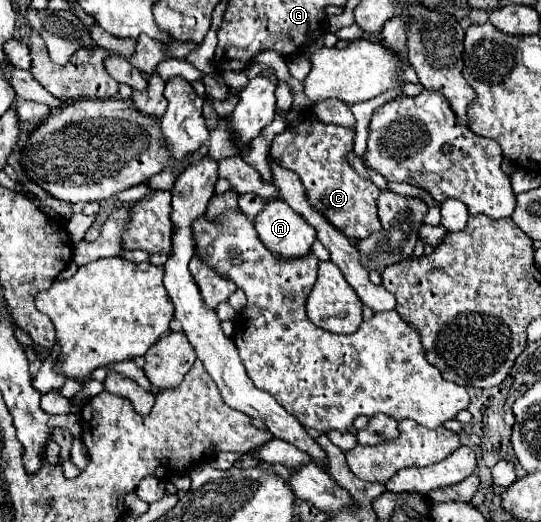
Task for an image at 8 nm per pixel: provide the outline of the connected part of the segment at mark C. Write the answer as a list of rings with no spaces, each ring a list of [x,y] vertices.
[[[313,113],[305,121],[285,133],[279,133],[269,151],[269,159],[279,167],[297,173],[305,187],[305,197],[313,209],[317,209],[335,229],[349,239],[365,239],[381,229],[377,217],[379,189],[369,181],[363,181],[347,163],[345,153],[353,149],[353,131],[339,125],[325,125]]]

